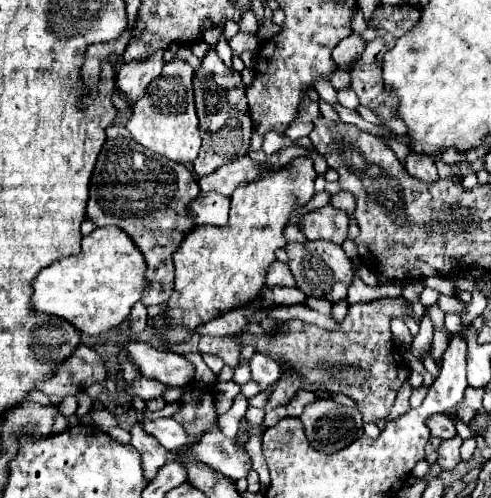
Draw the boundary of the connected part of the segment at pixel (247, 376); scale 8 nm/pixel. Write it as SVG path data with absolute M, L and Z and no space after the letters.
M241 362L234 370L232 380L239 385L244 385L252 379L248 362Z

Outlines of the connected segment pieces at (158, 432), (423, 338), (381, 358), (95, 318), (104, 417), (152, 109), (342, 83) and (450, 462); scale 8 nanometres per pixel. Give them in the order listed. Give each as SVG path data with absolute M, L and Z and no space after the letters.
M174 418L142 420L142 424L144 424L144 430L154 434L158 438L158 442L170 452L174 452L190 442L190 434Z
M424 314L424 318L422 318L422 322L420 322L420 332L414 336L412 346L410 346L412 356L416 356L420 362L422 362L422 356L426 354L426 350L428 350L430 344L432 344L432 334L434 334L432 322L430 322L430 318Z
M404 298L352 304L339 330L322 330L302 320L288 320L278 336L250 336L248 332L242 332L238 338L242 344L252 344L258 352L272 356L282 366L290 362L298 368L304 374L302 380L294 382L298 390L344 392L360 404L364 422L376 422L378 418L388 416L400 384L410 374L410 368L402 358L398 370L398 352L390 338L390 314L400 314L400 306L404 304Z
M116 226L96 228L92 234L82 238L82 252L78 256L62 258L58 262L54 262L52 266L44 268L36 276L32 286L34 286L32 304L36 310L60 316L60 318L68 320L70 324L74 324L80 332L96 336L96 334L108 332L110 328L122 324L128 318L132 306L142 298L142 292L148 286L146 262L144 262L140 248L132 242L132 238L128 238L128 234L124 234L124 230L120 230Z
M91 409L90 414L92 416L94 426L100 427L103 432L106 432L111 427L118 425L117 421L115 420L115 416L106 409Z
M174 58L172 62L164 64L162 74L156 80L164 80L168 84L150 84L148 92L142 94L132 106L132 118L128 120L126 128L132 132L132 138L142 144L144 148L166 156L168 160L180 164L192 164L198 156L200 148L200 134L198 134L198 118L194 110L194 90L192 90L192 74L194 68L184 60Z
M338 68L331 76L331 84L337 91L350 87L350 75L345 73Z
M454 436L452 440L444 440L438 448L438 464L444 468L444 470L454 470L460 462L460 444L462 444L462 438L460 436Z

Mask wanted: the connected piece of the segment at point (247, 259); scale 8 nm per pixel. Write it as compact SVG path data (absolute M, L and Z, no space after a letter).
M296 158L288 168L264 174L260 180L234 190L226 226L196 226L176 250L174 290L168 310L150 318L152 328L170 328L170 346L188 342L198 326L260 294L266 272L276 260L274 252L286 246L284 230L290 214L306 206L314 196L316 172L310 158Z

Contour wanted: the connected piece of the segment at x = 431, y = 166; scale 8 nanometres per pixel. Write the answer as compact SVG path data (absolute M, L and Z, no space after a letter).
M408 154L404 158L406 170L408 174L412 174L414 178L420 178L424 182L436 182L438 172L436 172L436 164L434 158L428 158L428 154Z

